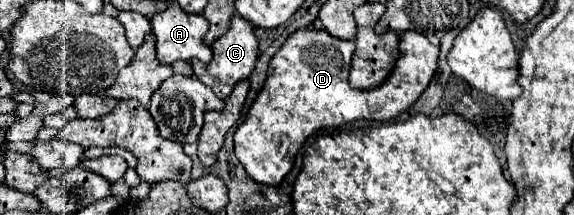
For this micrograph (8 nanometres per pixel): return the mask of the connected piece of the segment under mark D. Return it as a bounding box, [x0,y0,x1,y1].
[234,27,438,185]

